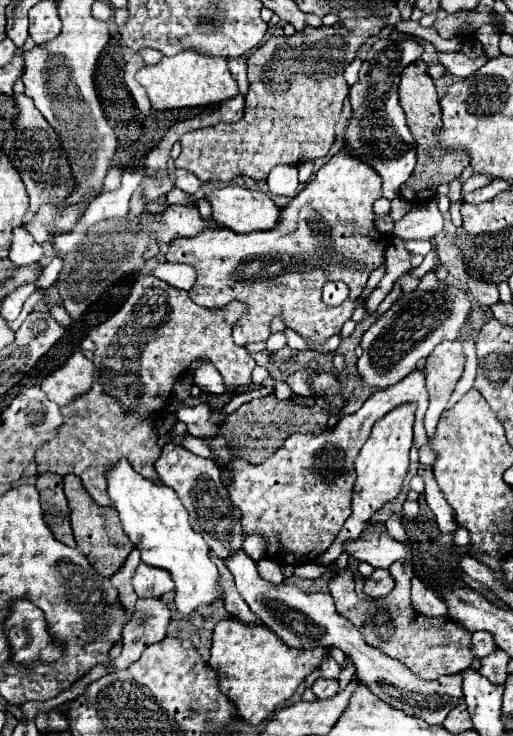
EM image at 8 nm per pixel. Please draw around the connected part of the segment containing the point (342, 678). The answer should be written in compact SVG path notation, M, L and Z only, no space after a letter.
M351 658L346 661L346 666L342 669L338 677L339 691L342 691L351 681L353 675L356 673L356 667Z

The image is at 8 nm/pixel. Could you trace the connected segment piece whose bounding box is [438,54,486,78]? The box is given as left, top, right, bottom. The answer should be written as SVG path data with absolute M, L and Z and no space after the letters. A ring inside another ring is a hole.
M440 54L438 56L440 64L446 66L446 70L458 78L466 78L472 72L476 72L486 60L464 60L464 56L454 56L454 54Z

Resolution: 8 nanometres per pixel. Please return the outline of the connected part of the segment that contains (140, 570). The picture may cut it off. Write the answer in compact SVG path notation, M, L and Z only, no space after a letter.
M140 564L132 578L132 586L138 598L154 598L154 596L164 596L166 592L170 592L174 588L174 582L166 570Z

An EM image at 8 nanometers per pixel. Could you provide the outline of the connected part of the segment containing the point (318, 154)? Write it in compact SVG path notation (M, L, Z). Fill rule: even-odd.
M380 16L350 18L350 26L332 28L304 28L292 36L272 36L248 58L248 82L250 90L246 94L246 110L242 120L234 124L216 124L200 130L192 130L182 136L182 154L176 158L176 168L196 172L204 182L208 180L232 180L234 176L250 176L254 180L266 180L270 170L278 164L298 166L306 160L324 158L336 138L336 122L342 112L342 104L348 96L348 84L344 80L346 66L354 60L356 50L370 38L382 32L386 20ZM320 32L328 32L318 38Z

